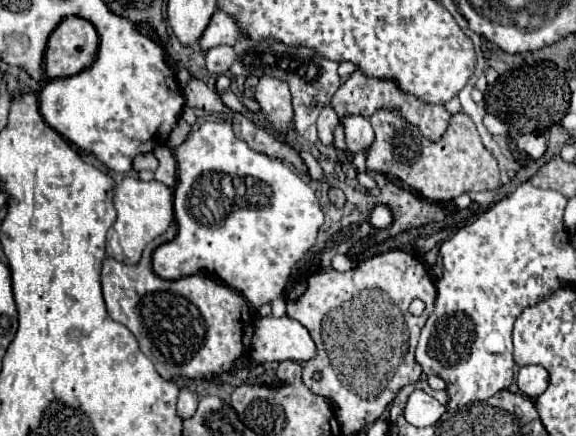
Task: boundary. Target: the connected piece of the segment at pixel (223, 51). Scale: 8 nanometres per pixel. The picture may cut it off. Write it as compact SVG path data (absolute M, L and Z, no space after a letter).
M219 45L219 47L213 47L205 53L205 59L207 59L207 69L209 73L213 75L219 75L219 73L225 73L231 69L233 61L235 61L235 53L233 53L233 47L229 45Z

